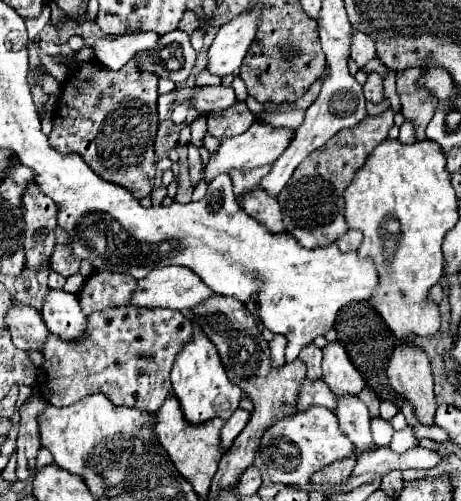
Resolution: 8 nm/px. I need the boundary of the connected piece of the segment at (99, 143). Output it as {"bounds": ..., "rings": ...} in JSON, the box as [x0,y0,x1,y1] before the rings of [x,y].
{"bounds":[48,50,158,198],"rings":[[[140,50],[136,56],[120,70],[110,70],[102,66],[98,60],[86,60],[76,70],[70,70],[68,80],[62,86],[62,94],[54,112],[54,128],[48,136],[52,146],[58,152],[76,152],[80,154],[88,166],[104,180],[120,184],[134,192],[136,198],[144,198],[152,192],[154,186],[154,138],[158,130],[158,74],[144,72],[138,68],[138,58],[148,56],[150,50]]]}

